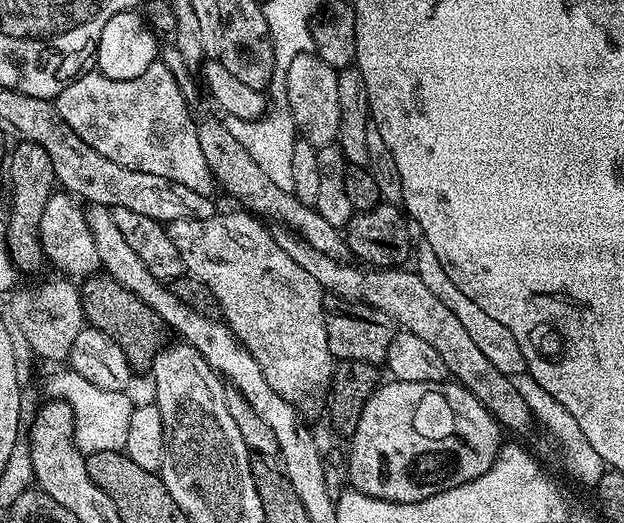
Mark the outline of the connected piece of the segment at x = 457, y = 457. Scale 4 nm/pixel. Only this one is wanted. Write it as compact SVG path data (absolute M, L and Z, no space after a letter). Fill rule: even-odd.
M389 379L387 382L381 383L376 393L368 399L366 406L362 410L362 418L358 418L356 432L350 438L352 449L348 448L346 452L348 479L355 491L366 494L370 498L389 500L399 504L422 502L434 494L442 494L454 486L462 486L474 478L486 474L486 470L490 470L490 466L494 466L494 462L500 453L500 445L502 443L500 435L502 435L500 423L488 413L488 408L485 404L469 388L464 387L463 384L459 382L445 382L442 384L435 384L434 382L402 382L401 380Z

